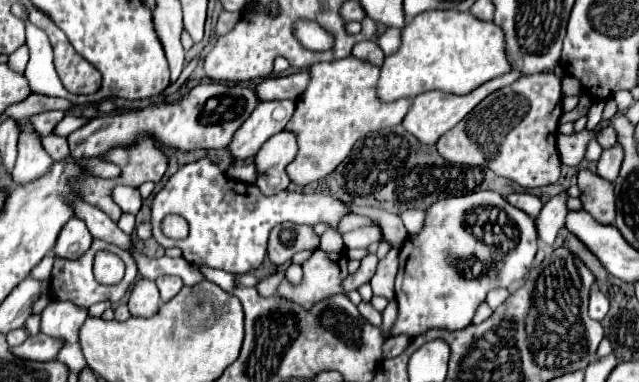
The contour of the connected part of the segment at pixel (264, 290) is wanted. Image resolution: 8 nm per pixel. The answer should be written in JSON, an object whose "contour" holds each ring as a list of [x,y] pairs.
{"contour":[[[278,270],[276,274],[272,274],[272,276],[268,276],[268,278],[262,278],[262,280],[260,280],[260,284],[258,284],[256,288],[258,288],[258,292],[260,292],[262,296],[276,294],[278,284],[282,284],[282,280],[284,280],[284,278],[286,278],[284,270]]]}

